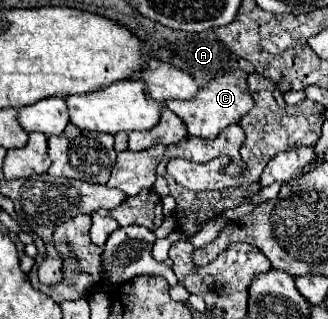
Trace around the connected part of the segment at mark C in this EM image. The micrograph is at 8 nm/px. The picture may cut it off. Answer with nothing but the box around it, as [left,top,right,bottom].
[166,70,252,138]

